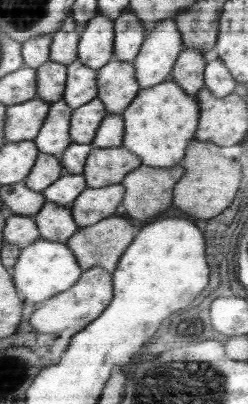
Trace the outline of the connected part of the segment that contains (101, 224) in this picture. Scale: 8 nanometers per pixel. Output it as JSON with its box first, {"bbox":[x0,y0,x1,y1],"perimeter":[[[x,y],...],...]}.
{"bbox":[66,211,144,271],"perimeter":[[[119,211],[96,222],[92,227],[80,229],[73,237],[68,238],[66,243],[72,250],[76,250],[76,254],[80,254],[80,266],[84,266],[84,271],[95,268],[95,266],[104,267],[104,270],[107,271],[114,271],[142,226],[144,226],[144,222],[132,220],[128,216],[123,217],[122,212]]]}

